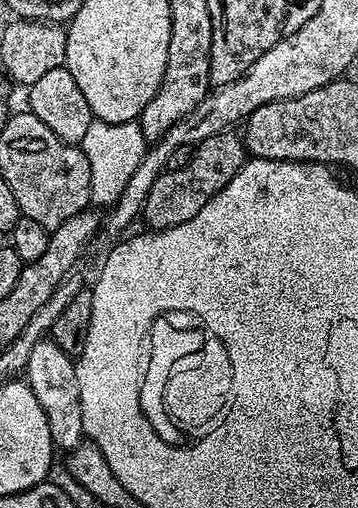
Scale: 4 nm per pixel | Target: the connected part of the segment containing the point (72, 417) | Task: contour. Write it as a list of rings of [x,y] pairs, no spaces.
[[[50,340],[34,344],[30,358],[26,360],[23,377],[34,392],[38,404],[42,404],[42,412],[46,412],[46,424],[50,424],[50,436],[53,447],[57,451],[71,452],[78,449],[85,441],[82,428],[82,412],[80,411],[80,393],[76,379],[75,361],[58,348]]]

